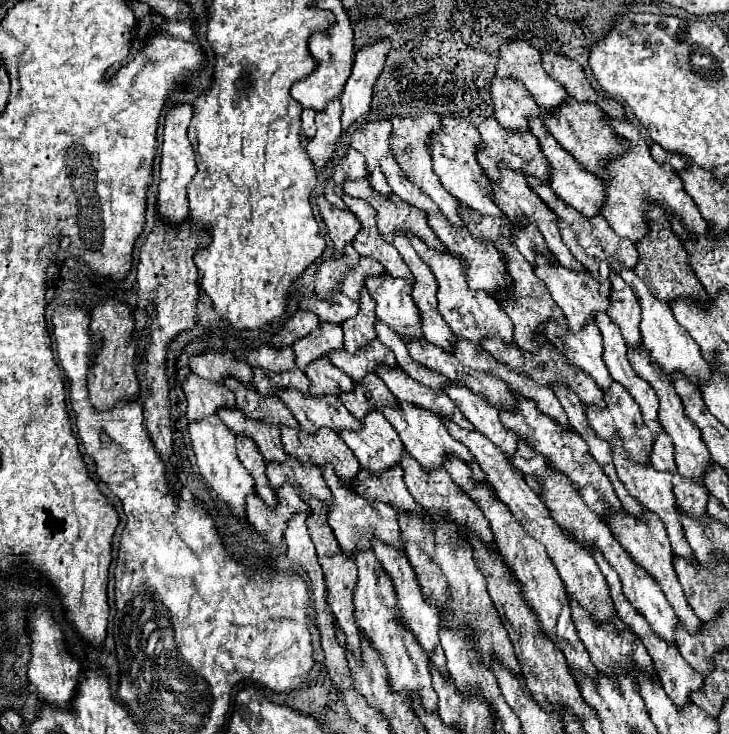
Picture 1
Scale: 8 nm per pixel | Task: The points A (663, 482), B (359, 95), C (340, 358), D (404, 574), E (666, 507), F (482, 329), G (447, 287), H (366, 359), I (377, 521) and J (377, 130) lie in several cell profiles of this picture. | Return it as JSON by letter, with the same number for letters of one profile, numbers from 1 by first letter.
{"A":1,"B":2,"C":3,"D":4,"E":1,"F":5,"G":5,"H":3,"I":6,"J":7}

